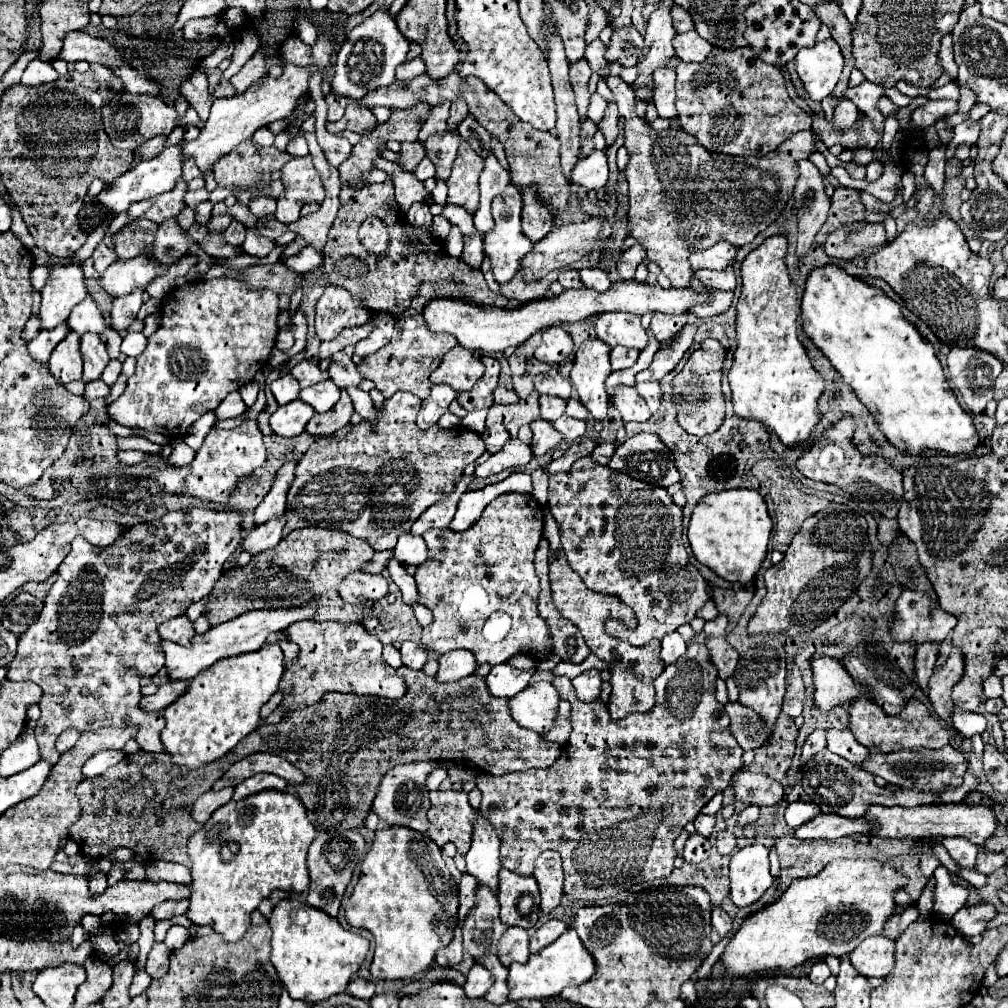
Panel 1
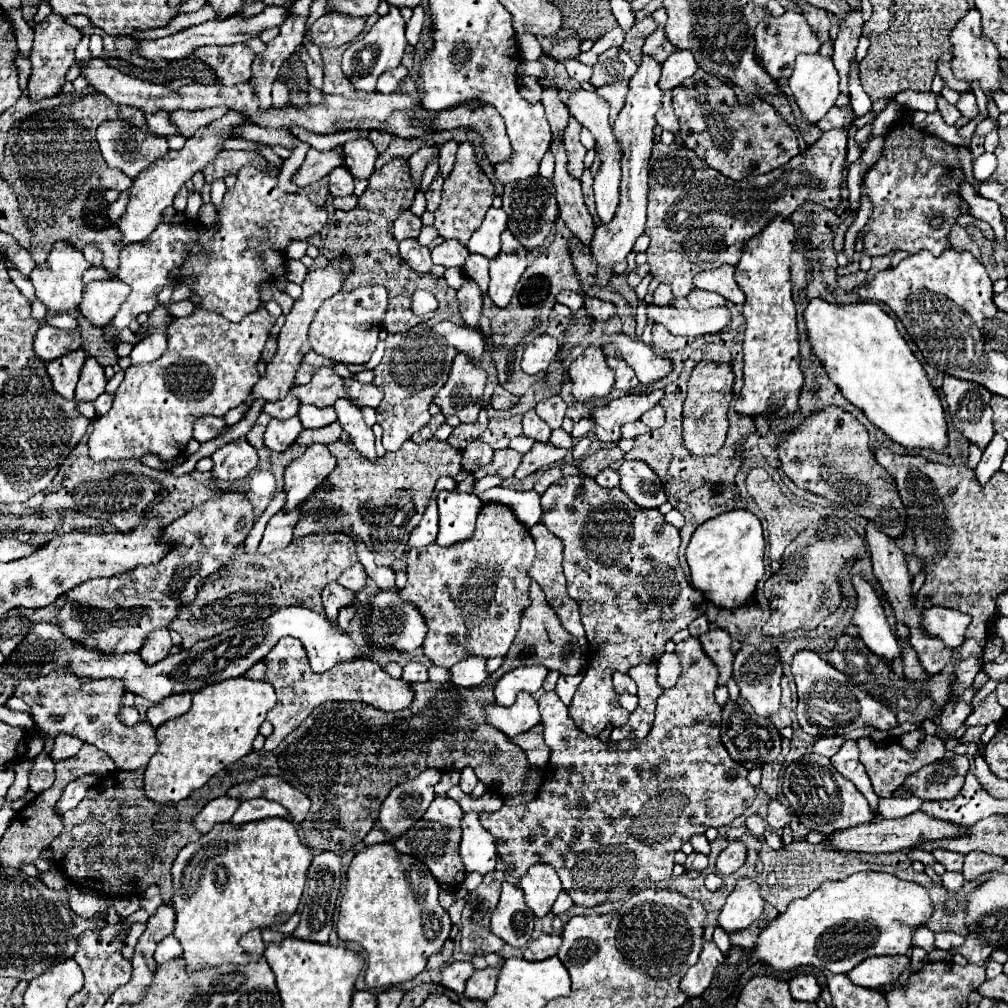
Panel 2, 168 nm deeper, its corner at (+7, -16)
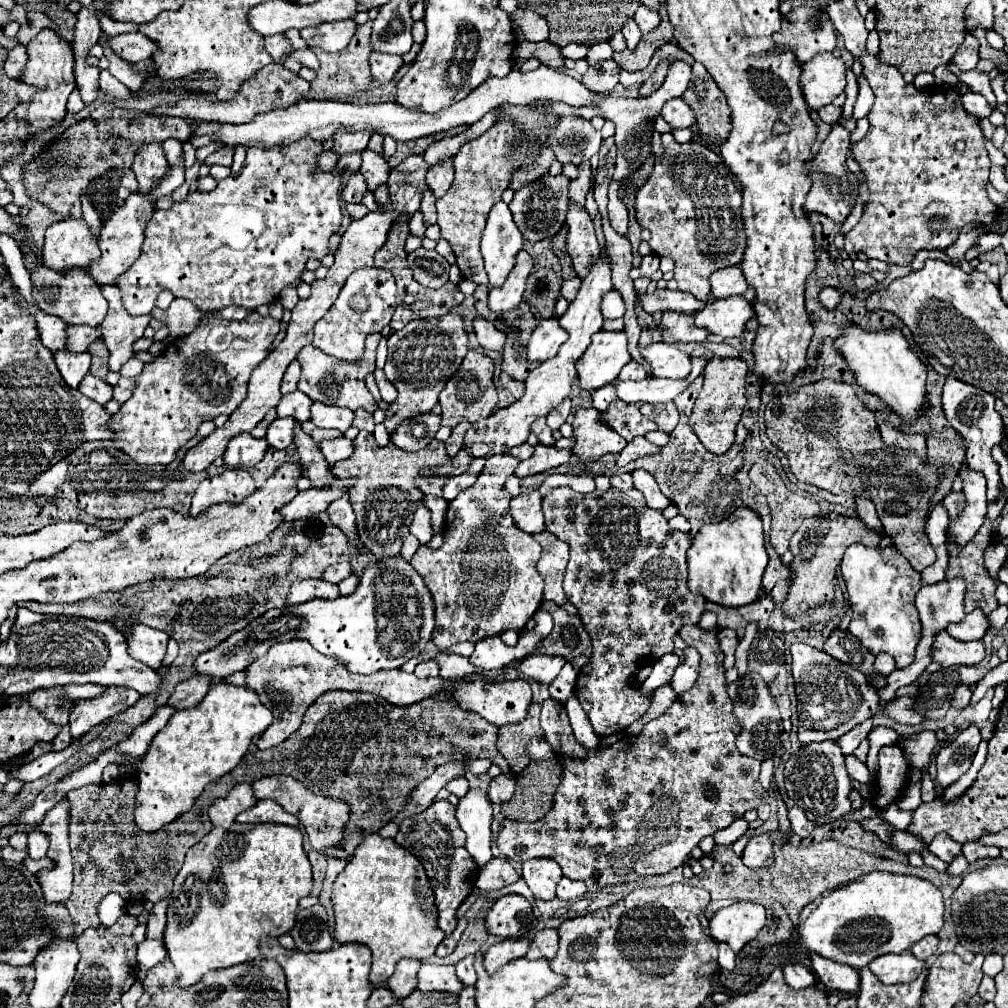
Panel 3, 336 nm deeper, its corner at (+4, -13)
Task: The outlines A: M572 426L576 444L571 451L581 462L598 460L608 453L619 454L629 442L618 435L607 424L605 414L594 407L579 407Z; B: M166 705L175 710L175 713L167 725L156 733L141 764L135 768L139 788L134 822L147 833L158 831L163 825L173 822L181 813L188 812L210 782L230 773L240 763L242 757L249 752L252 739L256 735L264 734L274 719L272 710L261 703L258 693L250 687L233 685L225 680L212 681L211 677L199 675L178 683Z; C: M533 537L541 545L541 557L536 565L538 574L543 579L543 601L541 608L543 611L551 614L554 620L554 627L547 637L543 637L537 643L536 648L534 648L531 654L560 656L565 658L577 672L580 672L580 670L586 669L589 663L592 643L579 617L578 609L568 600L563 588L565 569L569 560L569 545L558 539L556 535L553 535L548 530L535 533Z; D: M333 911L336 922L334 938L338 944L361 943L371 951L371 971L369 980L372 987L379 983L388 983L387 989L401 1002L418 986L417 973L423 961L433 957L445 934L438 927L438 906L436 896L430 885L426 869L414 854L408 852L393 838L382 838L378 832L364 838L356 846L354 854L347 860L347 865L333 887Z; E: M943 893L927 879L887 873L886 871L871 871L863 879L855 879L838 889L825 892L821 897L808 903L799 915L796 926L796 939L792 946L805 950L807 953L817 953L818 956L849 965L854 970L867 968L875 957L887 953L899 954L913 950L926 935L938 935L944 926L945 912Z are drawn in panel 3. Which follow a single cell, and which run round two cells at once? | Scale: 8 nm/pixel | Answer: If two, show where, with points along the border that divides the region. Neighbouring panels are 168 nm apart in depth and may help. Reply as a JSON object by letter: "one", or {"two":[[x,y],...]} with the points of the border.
{"A":"one","B":{"two":[[212,681],[199,702],[191,708],[175,711]]},"C":{"two":[[543,600],[552,600],[569,614],[578,615]]},"D":{"two":[[422,961],[409,957],[403,958],[394,967],[393,973],[387,979],[387,982]]},"E":"one"}

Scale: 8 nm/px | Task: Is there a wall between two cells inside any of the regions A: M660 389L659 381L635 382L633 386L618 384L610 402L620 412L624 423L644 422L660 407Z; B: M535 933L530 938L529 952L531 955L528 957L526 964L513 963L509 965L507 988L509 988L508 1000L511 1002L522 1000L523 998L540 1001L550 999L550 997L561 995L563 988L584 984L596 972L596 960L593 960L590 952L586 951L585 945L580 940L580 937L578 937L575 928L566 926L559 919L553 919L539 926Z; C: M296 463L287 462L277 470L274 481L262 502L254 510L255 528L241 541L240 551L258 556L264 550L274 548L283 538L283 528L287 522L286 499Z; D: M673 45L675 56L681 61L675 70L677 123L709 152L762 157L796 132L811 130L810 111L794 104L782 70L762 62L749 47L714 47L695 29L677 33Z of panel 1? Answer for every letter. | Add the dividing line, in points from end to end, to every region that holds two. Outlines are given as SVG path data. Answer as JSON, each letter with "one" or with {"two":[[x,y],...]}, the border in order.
{"A":{"two":[[633,386],[643,400],[650,413]]},"B":{"two":[[569,927],[548,945],[531,954]]},"C":{"two":[[284,515],[275,516],[255,526]]},"D":{"two":[[714,47],[702,61],[681,63]]}}

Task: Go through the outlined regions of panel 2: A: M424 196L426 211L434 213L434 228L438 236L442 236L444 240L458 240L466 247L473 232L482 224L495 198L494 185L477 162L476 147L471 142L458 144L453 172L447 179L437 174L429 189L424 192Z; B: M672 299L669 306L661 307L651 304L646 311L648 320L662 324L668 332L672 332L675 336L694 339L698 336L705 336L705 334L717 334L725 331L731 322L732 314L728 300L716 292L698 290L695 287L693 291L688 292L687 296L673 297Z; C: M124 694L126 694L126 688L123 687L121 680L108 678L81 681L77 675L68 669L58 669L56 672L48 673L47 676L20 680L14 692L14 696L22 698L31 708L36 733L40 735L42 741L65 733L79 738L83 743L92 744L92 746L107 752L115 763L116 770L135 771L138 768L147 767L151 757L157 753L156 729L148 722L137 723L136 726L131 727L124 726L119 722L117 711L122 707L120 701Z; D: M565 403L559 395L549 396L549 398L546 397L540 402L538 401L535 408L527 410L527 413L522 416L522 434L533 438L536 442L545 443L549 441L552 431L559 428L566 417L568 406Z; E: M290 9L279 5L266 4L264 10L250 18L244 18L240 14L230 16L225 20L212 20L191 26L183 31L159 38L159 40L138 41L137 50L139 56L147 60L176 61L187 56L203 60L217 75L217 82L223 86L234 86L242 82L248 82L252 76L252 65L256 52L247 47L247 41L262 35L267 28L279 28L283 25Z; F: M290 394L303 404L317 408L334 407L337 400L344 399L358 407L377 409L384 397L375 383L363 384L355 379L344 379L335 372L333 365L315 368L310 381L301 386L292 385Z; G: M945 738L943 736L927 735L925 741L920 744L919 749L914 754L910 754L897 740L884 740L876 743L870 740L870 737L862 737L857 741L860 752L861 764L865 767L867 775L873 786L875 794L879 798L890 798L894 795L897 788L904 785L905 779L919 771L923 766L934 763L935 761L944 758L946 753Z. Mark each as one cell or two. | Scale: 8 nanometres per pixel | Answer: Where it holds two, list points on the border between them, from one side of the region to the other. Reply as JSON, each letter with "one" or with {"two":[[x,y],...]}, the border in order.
{"A":{"two":[[444,179],[440,190],[439,204],[434,213]]},"B":{"two":[[669,305],[679,308],[691,307],[694,309],[728,305]]},"C":"one","D":{"two":[[534,408],[534,411],[551,431]]},"E":{"two":[[245,43],[202,45],[197,47],[192,52],[192,55]]},"F":{"two":[[344,379],[347,392],[357,403]]},"G":"one"}

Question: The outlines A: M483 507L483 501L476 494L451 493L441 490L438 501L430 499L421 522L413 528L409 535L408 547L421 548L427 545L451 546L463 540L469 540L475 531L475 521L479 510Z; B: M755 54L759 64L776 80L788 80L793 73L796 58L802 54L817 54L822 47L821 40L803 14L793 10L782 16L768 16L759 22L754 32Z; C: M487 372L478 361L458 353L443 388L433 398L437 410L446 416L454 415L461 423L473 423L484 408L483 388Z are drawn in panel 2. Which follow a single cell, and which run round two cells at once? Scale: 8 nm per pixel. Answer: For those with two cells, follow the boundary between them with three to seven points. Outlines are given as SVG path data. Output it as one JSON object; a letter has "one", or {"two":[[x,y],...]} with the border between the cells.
{"A":{"two":[[437,502],[438,532],[434,539],[435,542]]},"B":"one","C":"one"}

